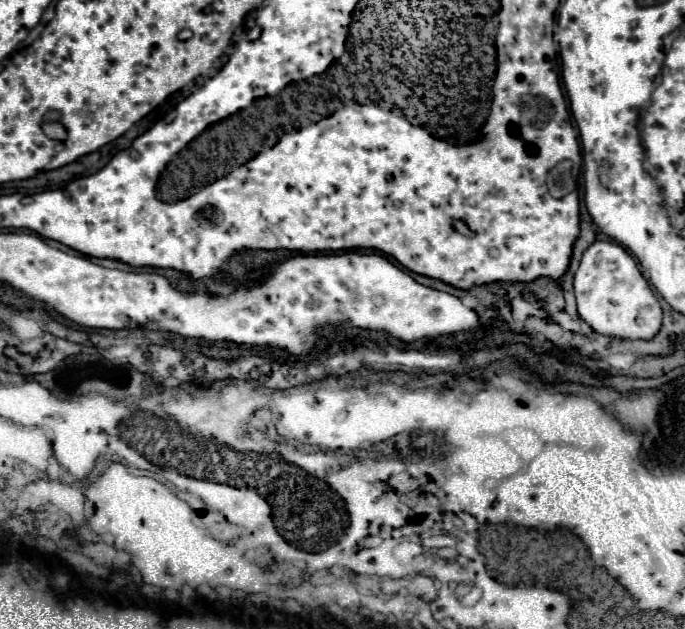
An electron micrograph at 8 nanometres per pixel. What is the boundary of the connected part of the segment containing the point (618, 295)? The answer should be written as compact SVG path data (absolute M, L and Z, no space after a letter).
M595 241L587 247L575 273L575 297L581 319L597 333L605 327L619 339L653 339L661 327L661 305L633 257L619 243Z

